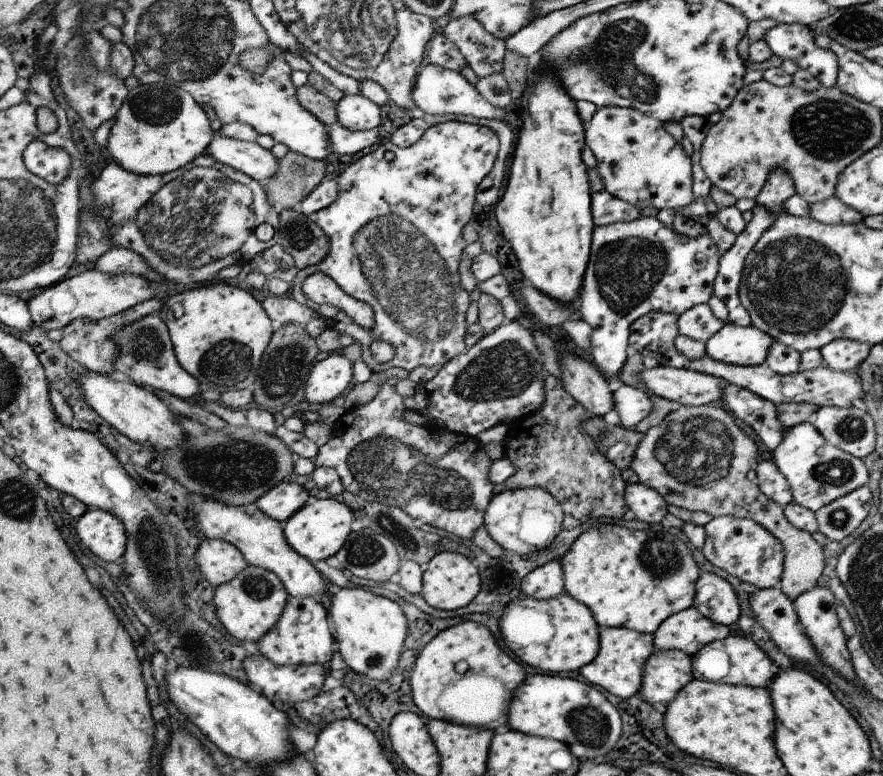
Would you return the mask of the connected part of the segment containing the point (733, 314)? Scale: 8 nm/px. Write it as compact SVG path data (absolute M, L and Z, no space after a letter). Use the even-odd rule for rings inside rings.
M756 204L752 211L752 220L748 222L746 229L740 235L737 236L735 244L721 256L719 263L719 270L716 276L713 289L713 296L716 296L719 300L724 302L726 309L729 313L729 323L733 323L742 327L748 327L752 324L750 319L750 312L744 308L742 300L740 299L740 282L742 282L742 272L744 272L744 260L746 256L752 252L752 248L758 243L758 240L762 237L762 234L766 232L766 228L770 227L770 224L774 222L774 214L764 210L760 204Z

